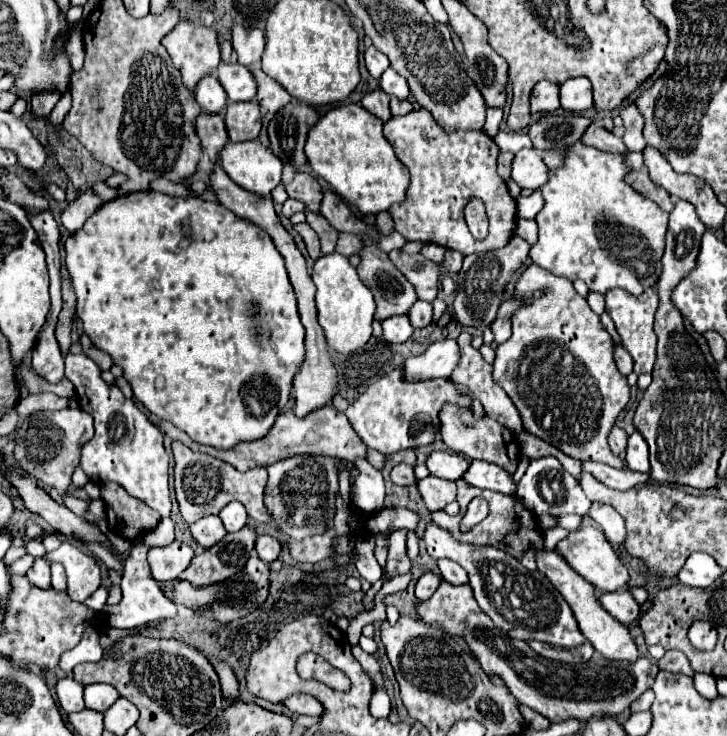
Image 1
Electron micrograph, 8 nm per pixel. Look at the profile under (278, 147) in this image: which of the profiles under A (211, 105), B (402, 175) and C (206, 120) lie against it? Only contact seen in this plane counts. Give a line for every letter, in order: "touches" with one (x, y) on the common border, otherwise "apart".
A: apart
B: touches (307, 138)
C: apart

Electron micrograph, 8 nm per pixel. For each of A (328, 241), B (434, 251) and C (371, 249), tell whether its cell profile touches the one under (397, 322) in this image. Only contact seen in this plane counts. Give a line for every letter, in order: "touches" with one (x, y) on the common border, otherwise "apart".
A: apart
B: apart
C: touches (394, 315)

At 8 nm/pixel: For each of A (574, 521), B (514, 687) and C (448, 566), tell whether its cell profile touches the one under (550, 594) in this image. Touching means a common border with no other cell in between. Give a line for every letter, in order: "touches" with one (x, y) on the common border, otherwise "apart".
A: apart
B: touches (491, 619)
C: touches (458, 565)

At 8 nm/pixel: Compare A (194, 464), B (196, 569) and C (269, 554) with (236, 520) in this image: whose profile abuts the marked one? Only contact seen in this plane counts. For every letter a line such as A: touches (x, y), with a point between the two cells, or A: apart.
A: touches (238, 501)
B: touches (238, 530)
C: apart

